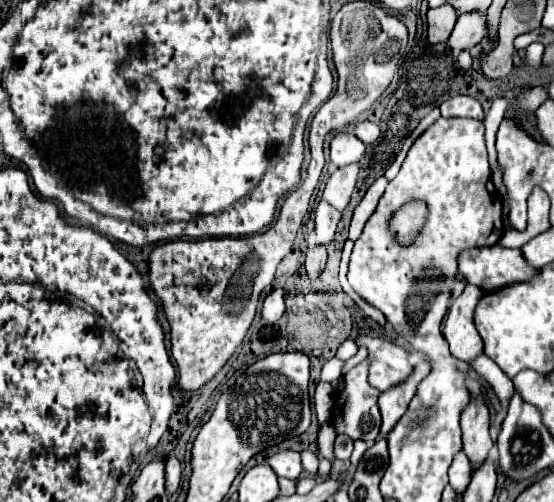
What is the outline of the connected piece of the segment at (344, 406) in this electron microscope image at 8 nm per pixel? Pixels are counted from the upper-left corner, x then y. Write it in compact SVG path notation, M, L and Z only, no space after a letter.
M361 361L359 365L355 365L353 369L347 371L347 375L343 377L343 389L337 393L337 405L339 405L339 417L331 417L335 433L337 435L349 435L353 441L361 439L367 445L373 445L377 435L379 435L379 427L381 427L381 417L379 417L379 391L375 387L369 385L367 381L367 369L369 369L371 361Z

